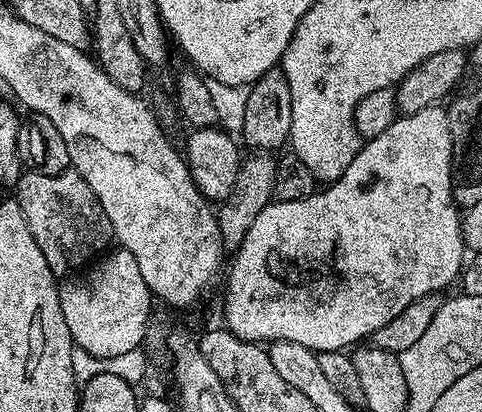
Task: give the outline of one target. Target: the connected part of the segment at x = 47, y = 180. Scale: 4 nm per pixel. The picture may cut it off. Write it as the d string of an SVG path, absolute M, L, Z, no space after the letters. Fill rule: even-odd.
M73 169L58 175L23 170L16 186L16 198L24 213L24 221L28 221L28 229L32 229L32 237L36 237L36 245L40 245L40 253L44 253L44 261L48 261L55 277L65 276L71 269L85 268L111 246L108 217L96 193L88 189L88 181L84 181L84 177L77 175Z

